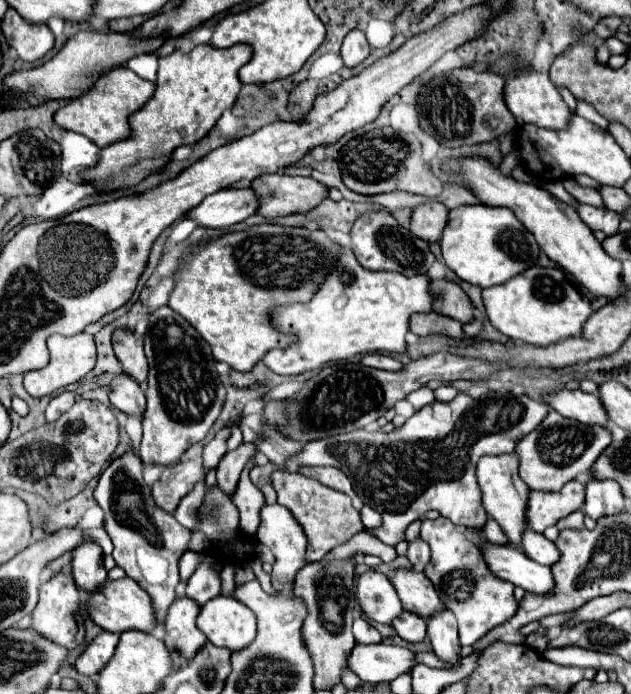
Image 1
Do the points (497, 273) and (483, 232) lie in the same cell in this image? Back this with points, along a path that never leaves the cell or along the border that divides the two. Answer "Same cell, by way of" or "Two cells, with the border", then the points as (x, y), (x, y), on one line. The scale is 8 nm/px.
Same cell, by way of (489, 253)

